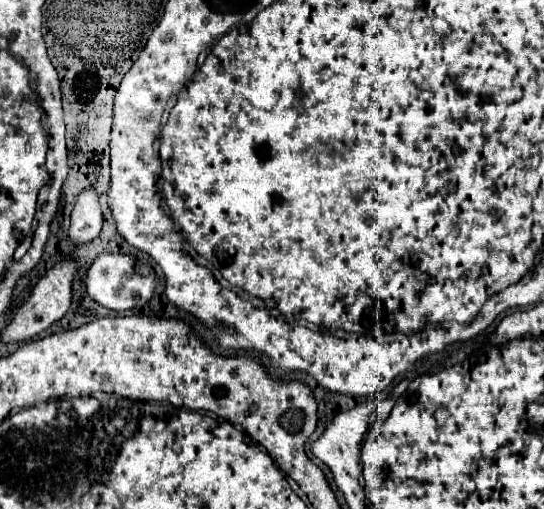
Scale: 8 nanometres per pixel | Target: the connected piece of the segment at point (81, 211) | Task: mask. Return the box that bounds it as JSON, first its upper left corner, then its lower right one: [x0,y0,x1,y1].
[68,191,102,247]

